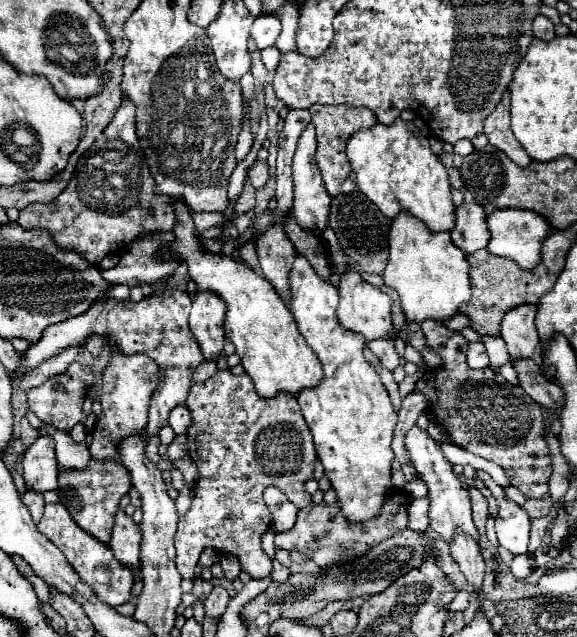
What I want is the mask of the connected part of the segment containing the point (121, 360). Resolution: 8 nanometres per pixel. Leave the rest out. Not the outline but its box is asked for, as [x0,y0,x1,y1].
[91,347,159,459]

